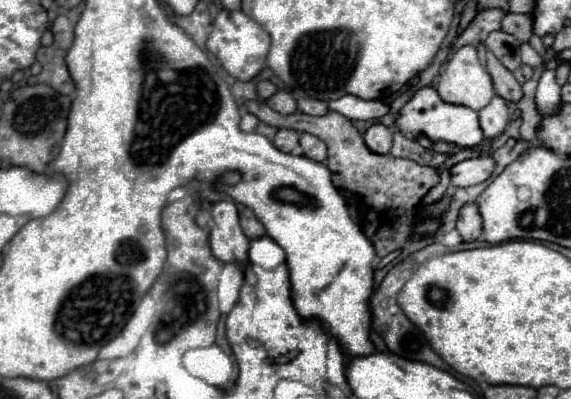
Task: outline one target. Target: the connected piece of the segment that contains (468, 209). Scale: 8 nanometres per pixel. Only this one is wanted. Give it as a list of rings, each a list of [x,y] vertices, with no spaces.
[[[465,203],[457,217],[457,231],[461,233],[463,241],[475,241],[481,235],[481,213],[477,203]]]

